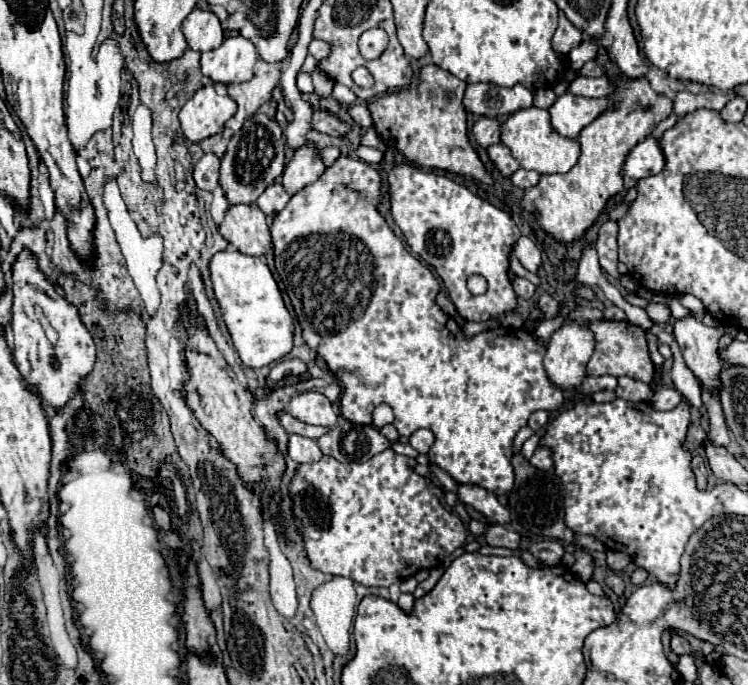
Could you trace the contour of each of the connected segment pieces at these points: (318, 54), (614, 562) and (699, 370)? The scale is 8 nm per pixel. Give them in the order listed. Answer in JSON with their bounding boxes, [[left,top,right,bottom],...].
[[309,39,329,61],[607,551,631,571],[673,315,725,393]]

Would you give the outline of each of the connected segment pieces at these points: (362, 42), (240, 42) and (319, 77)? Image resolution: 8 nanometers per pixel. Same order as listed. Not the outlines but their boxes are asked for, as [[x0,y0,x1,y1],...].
[[359,29,387,59],[201,35,257,85],[311,67,333,97]]

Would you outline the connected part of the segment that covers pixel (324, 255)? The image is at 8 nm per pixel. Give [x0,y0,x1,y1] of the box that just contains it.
[271,157,563,497]

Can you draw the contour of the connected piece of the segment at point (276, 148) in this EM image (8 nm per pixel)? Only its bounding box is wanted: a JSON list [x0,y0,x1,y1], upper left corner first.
[219,113,285,205]

